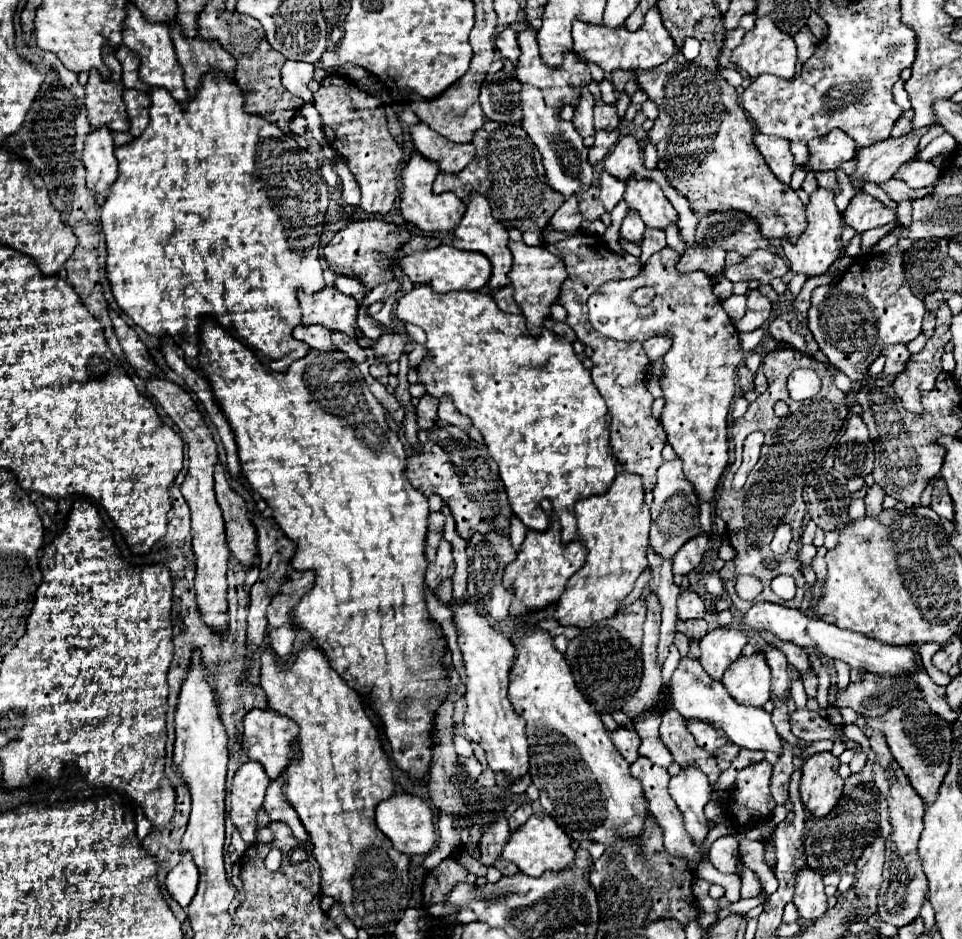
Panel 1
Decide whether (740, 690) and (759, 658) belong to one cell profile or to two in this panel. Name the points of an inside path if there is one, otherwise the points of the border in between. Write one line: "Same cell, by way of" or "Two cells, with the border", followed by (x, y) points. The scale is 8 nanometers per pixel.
Same cell, by way of (757, 678)

